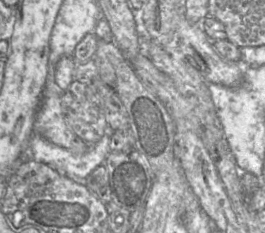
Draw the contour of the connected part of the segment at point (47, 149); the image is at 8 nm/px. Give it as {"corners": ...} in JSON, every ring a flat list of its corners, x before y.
{"corners":[[109,129,98,142,87,144,88,149,82,154,72,153,34,133,29,140,32,160,48,165,77,183,86,183,88,175,104,164,111,152,109,145,113,132]]}

